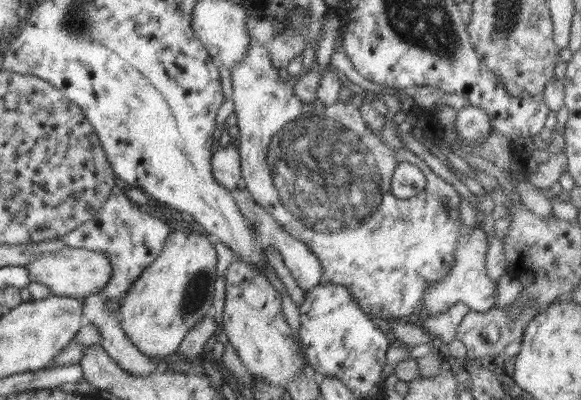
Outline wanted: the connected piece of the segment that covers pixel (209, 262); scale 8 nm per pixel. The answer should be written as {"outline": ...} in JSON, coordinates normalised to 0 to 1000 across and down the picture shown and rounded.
{"outline":[[[327,575],[291,583],[274,640],[243,683],[220,723],[205,763],[205,810],[224,853],[260,898],[281,900],[303,880],[320,835],[365,780],[367,718],[372,683],[372,625],[368,600],[355,583]]]}

